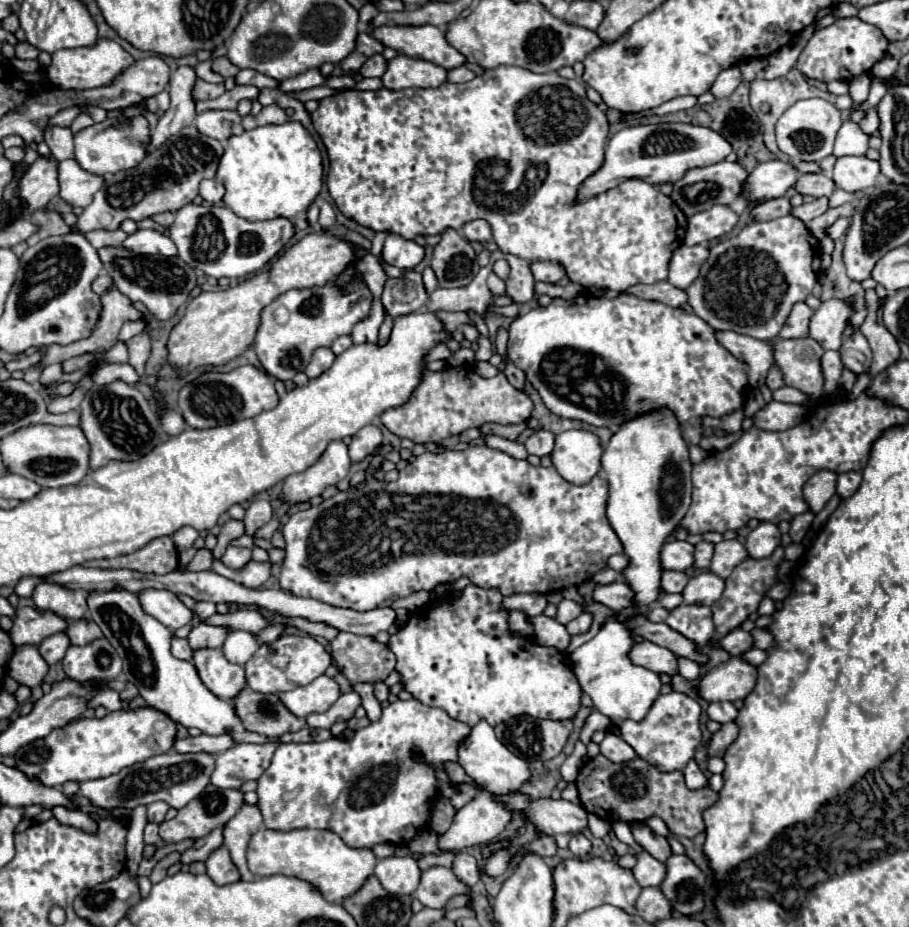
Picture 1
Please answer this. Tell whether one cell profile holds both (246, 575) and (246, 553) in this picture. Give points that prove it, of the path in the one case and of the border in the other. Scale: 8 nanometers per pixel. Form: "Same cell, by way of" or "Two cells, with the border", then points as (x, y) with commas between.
Two cells, with the border (220, 560), (227, 568), (240, 569), (253, 559)

